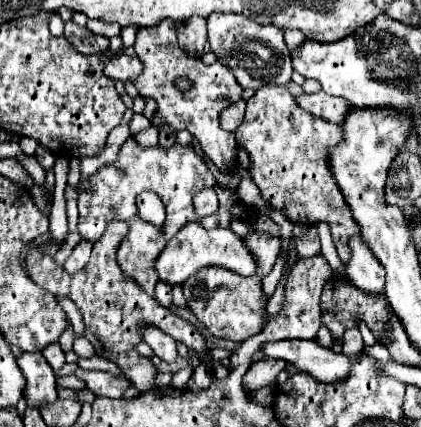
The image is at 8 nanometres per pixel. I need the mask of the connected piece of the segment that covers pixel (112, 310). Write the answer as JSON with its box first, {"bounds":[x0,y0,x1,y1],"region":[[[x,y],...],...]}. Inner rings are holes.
{"bounds":[27,223,213,393],"region":[[[113,223],[109,227],[109,239],[99,239],[93,245],[93,253],[89,263],[75,275],[69,275],[63,271],[61,265],[55,265],[53,257],[43,253],[39,245],[31,247],[27,253],[27,267],[31,279],[47,289],[53,295],[63,295],[69,297],[77,309],[83,315],[85,323],[85,337],[93,345],[95,353],[99,357],[105,357],[113,363],[117,363],[125,377],[137,385],[137,389],[143,393],[153,387],[155,378],[158,373],[157,368],[150,362],[147,357],[139,355],[135,351],[135,345],[141,341],[141,327],[143,325],[155,325],[167,335],[171,335],[175,341],[185,343],[187,347],[193,347],[201,355],[201,363],[205,363],[209,369],[213,369],[211,359],[209,359],[209,347],[205,345],[205,337],[185,319],[173,315],[169,309],[161,307],[153,297],[149,297],[141,287],[137,287],[129,277],[125,277],[117,265],[115,253],[127,235],[127,225],[125,223]],[[121,231],[121,235],[119,235]]]}

